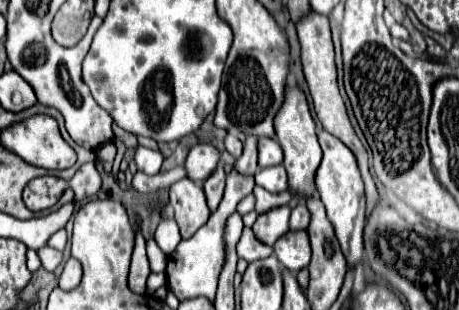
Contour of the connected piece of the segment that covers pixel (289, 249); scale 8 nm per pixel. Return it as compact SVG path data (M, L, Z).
M287 231L277 239L277 243L273 245L273 251L279 263L291 271L299 271L307 267L311 259L307 231Z

